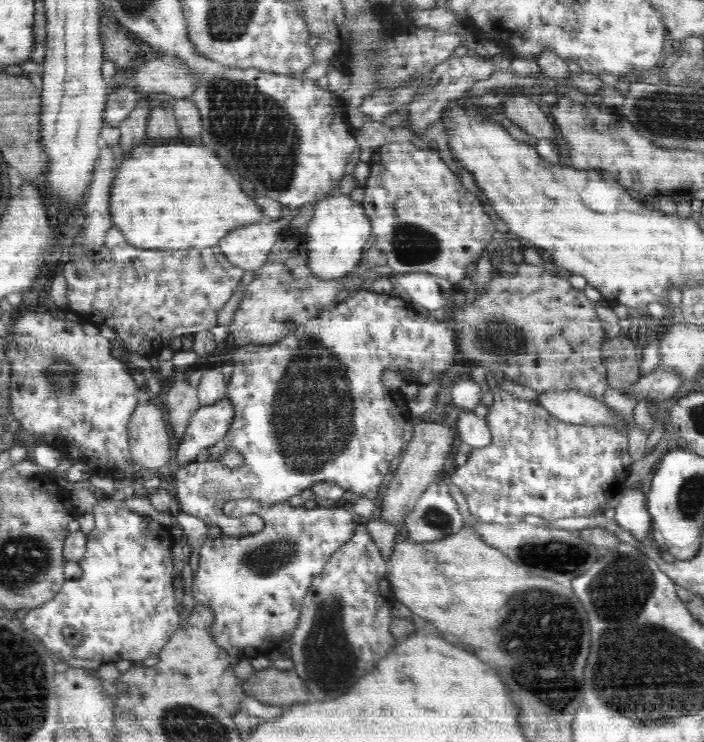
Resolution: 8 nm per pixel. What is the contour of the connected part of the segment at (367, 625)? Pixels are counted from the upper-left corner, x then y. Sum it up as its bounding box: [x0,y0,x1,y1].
[290,521,398,701]

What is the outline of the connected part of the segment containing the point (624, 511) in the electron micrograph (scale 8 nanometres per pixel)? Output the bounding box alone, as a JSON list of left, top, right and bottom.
[615,488,652,544]

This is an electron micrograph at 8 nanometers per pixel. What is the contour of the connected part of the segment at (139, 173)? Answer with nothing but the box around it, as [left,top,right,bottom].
[109,142,268,251]

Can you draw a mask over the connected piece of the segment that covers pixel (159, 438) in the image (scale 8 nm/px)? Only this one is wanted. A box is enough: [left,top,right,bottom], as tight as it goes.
[127,403,170,472]

